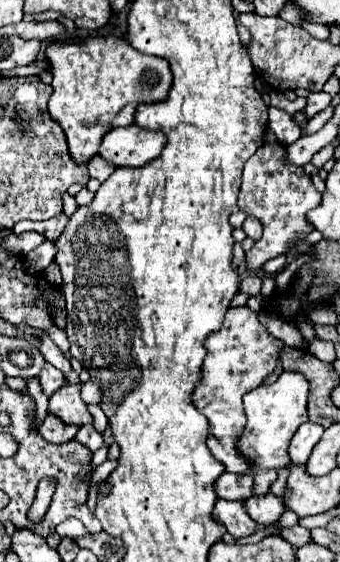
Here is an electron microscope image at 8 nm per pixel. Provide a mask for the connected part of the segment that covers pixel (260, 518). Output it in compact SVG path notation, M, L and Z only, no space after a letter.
M266 493L262 497L250 497L250 501L246 501L244 507L248 509L250 517L258 525L264 525L264 527L274 525L276 531L280 533L278 521L280 521L280 517L284 513L284 499L282 497L276 497L272 493Z

